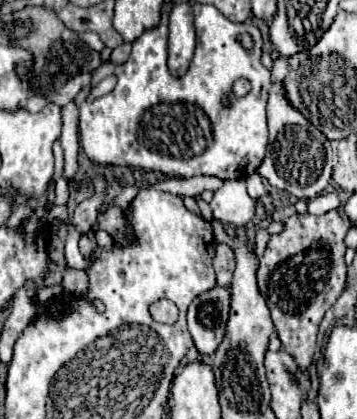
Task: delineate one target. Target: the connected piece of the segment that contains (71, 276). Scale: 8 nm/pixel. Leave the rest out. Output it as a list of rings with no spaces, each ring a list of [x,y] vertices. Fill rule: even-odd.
[[[65,266],[65,272],[63,272],[63,288],[67,292],[83,294],[83,290],[87,290],[87,272],[85,270],[71,268],[71,266]]]

